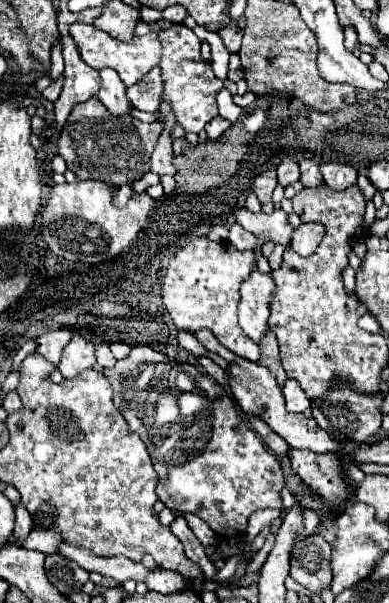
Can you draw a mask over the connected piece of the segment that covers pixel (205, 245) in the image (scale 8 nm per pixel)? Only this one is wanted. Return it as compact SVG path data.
M197 237L189 245L177 251L171 259L165 277L161 281L163 305L169 311L173 323L181 331L197 333L199 329L211 331L227 349L237 357L259 361L259 347L253 343L237 323L239 285L251 273L255 265L253 251L239 251L231 243L215 243L207 237Z

